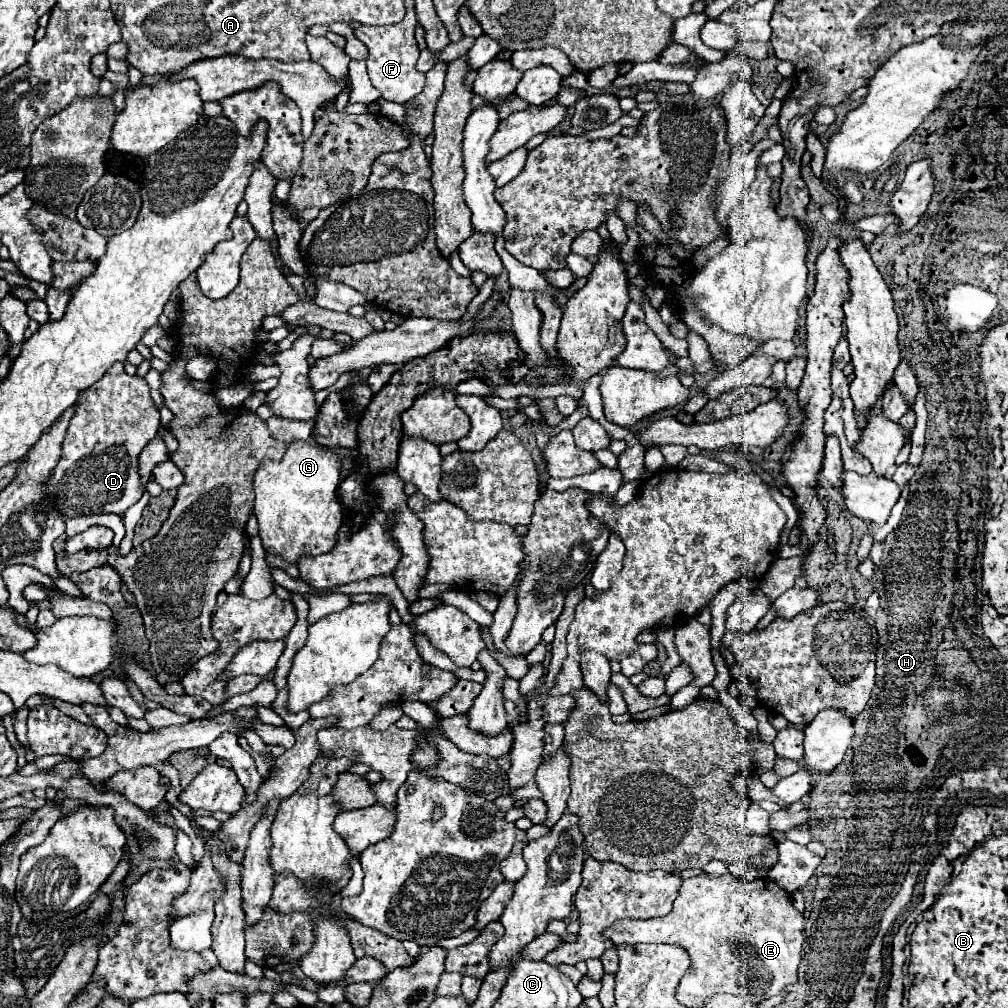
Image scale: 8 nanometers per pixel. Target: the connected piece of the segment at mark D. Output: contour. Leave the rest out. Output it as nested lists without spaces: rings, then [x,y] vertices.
[[[116,362],[116,366],[112,366],[104,374],[104,378],[100,378],[100,382],[84,390],[84,394],[80,394],[76,402],[74,416],[70,418],[58,466],[52,470],[52,476],[44,482],[44,490],[52,498],[64,520],[104,512],[124,514],[132,504],[136,504],[144,494],[138,474],[138,456],[142,448],[158,434],[158,430],[160,430],[160,412],[152,402],[148,382],[138,376],[128,376],[122,362]]]

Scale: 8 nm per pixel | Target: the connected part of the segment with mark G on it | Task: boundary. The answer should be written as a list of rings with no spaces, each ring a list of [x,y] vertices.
[[[298,440],[288,444],[280,462],[264,460],[254,476],[254,514],[264,550],[280,556],[288,564],[296,564],[306,554],[318,556],[330,552],[344,518],[336,498],[338,478],[338,456],[312,442]]]

